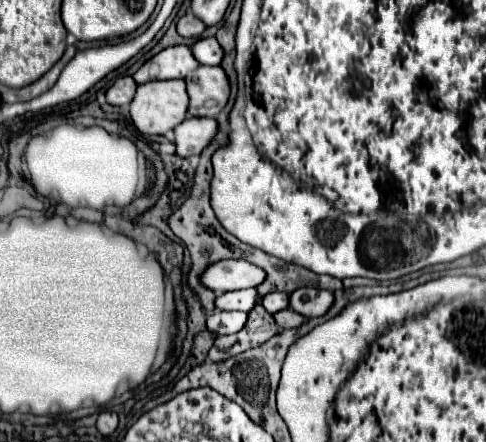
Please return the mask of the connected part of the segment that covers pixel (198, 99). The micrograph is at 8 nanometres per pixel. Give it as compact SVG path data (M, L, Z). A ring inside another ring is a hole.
M200 65L190 77L186 77L186 89L190 117L216 117L228 101L230 83L222 67Z

